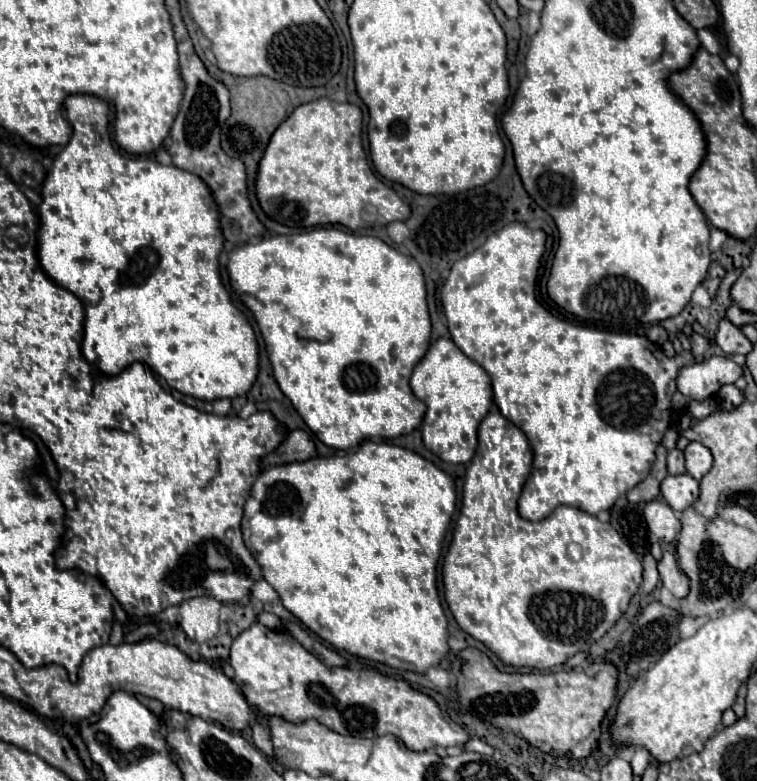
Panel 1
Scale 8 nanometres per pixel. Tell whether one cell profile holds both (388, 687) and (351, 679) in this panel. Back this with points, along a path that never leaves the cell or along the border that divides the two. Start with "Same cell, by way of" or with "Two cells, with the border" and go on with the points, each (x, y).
Same cell, by way of (383, 691), (361, 695)

